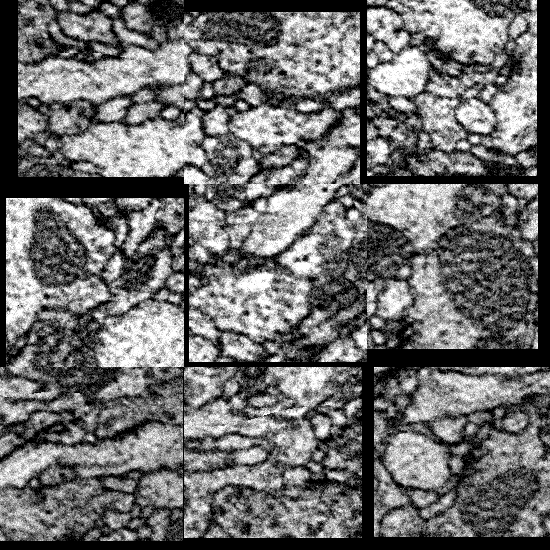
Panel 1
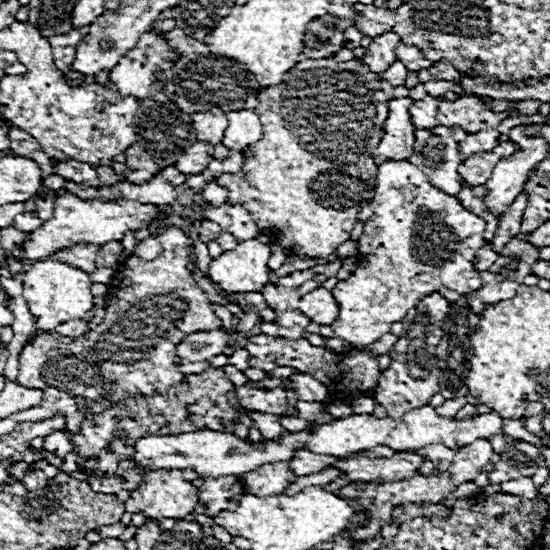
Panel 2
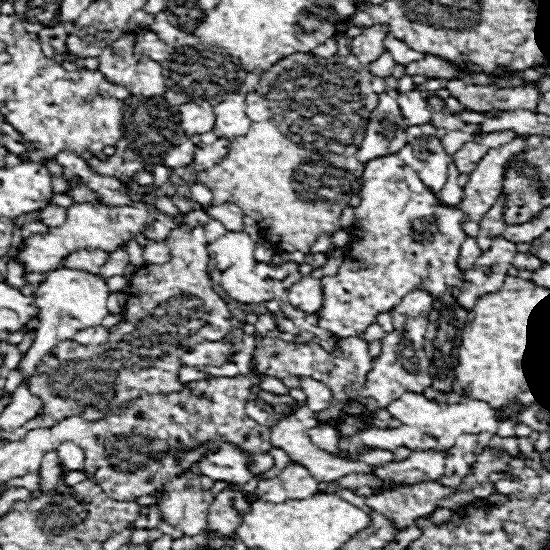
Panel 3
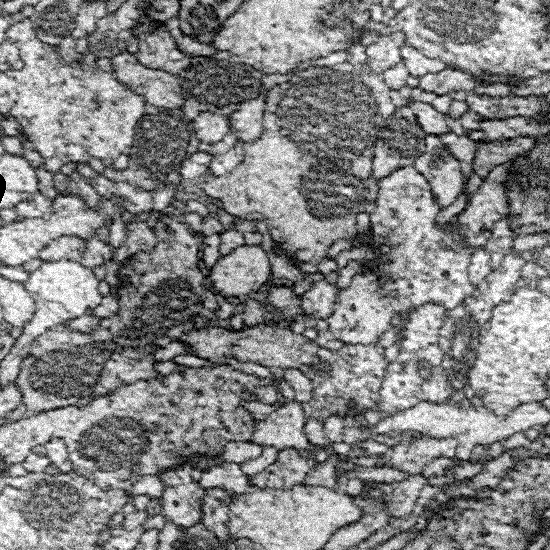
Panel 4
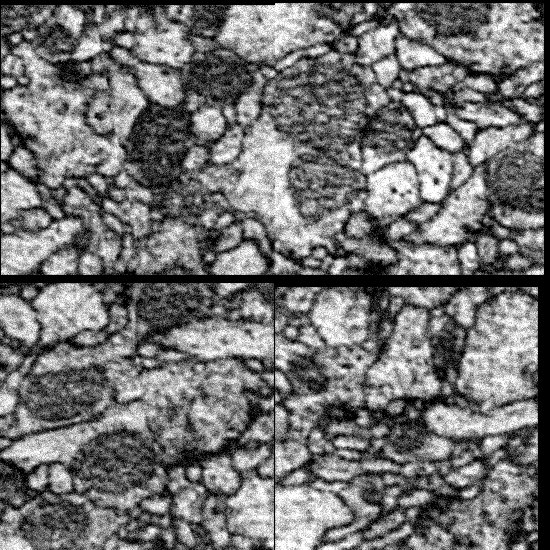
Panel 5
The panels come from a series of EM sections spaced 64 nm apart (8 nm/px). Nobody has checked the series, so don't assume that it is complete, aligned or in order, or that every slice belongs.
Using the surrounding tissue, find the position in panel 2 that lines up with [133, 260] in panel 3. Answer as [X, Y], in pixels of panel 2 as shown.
[120, 252]

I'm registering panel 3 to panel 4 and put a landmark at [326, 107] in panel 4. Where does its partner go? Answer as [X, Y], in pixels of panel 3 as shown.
[313, 99]

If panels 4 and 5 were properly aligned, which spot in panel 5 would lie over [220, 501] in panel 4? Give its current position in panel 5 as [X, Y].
[216, 497]

